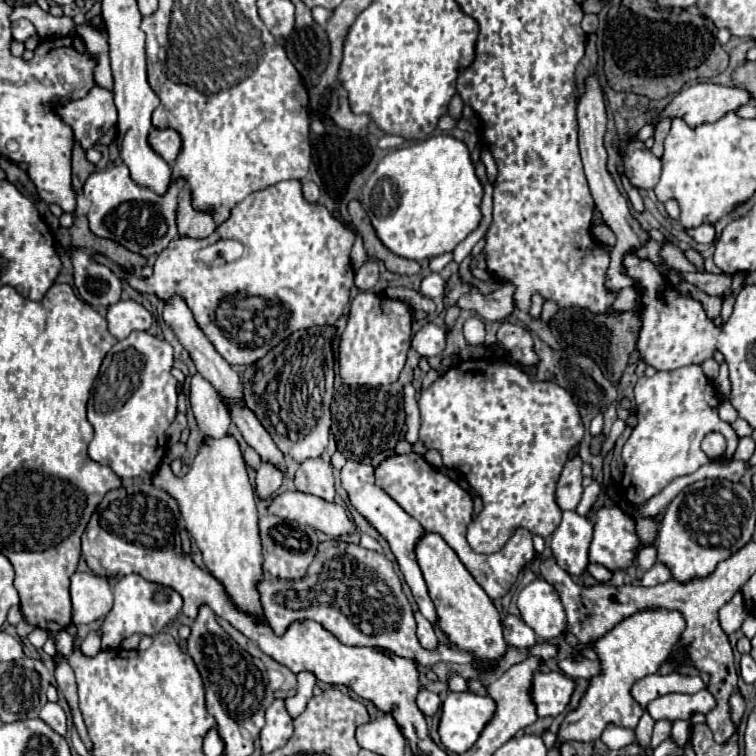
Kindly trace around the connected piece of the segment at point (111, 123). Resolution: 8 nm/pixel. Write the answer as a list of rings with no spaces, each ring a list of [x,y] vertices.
[[[93,85],[89,95],[83,99],[67,101],[65,105],[51,105],[51,111],[73,129],[75,139],[83,145],[83,149],[97,143],[99,137],[107,129],[115,127],[117,121],[113,93],[99,85]]]

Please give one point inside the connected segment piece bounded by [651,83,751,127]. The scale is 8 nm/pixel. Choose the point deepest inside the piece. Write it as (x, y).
(703, 103)

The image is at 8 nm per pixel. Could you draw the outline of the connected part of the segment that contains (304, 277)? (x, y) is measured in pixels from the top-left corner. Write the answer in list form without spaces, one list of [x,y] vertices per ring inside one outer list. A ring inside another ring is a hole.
[[[281,181],[245,197],[211,237],[203,241],[191,237],[173,239],[159,253],[153,277],[149,279],[121,271],[103,255],[95,255],[95,261],[111,267],[141,293],[155,293],[161,299],[167,297],[167,293],[183,293],[199,327],[205,331],[205,319],[209,319],[223,335],[221,345],[217,345],[215,335],[209,337],[215,341],[215,349],[219,349],[227,361],[253,365],[293,331],[313,325],[333,325],[343,315],[353,287],[353,267],[349,259],[353,241],[355,235],[347,231],[341,221],[333,219],[323,205],[305,201],[299,181]],[[213,241],[237,241],[243,247],[239,257],[229,263],[201,263],[197,259],[199,249]],[[251,297],[259,297],[259,303],[251,305]],[[219,325],[243,329],[243,341],[235,341],[235,337]]]

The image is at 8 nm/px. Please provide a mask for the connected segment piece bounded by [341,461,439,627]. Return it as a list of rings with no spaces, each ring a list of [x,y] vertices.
[[[347,461],[345,467],[341,469],[341,485],[347,491],[351,505],[369,521],[371,527],[375,527],[381,533],[381,537],[387,539],[387,543],[397,559],[399,569],[401,569],[407,585],[413,591],[413,599],[415,599],[419,611],[433,627],[437,627],[439,617],[437,617],[433,601],[427,595],[427,585],[423,581],[423,573],[421,573],[419,565],[415,565],[415,549],[411,549],[411,545],[415,545],[415,537],[419,537],[419,533],[423,533],[421,523],[417,519],[413,519],[409,513],[405,513],[401,509],[401,505],[395,499],[391,499],[379,485],[375,485],[375,467],[373,465],[365,465],[359,461]]]

